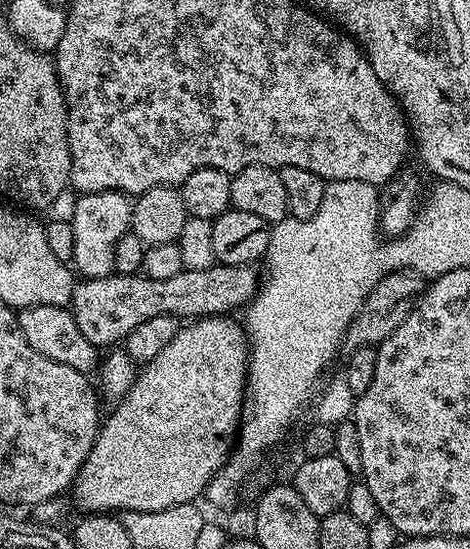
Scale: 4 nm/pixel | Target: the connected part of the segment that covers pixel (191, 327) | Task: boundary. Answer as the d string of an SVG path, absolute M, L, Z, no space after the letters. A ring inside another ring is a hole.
M209 316L197 318L181 325L176 331L174 340L154 356L154 360L143 363L142 369L137 373L131 388L127 394L115 403L112 415L103 419L102 425L96 432L96 439L86 456L80 471L76 473L74 491L76 490L76 502L84 512L123 512L137 510L138 512L158 512L162 508L170 508L174 504L186 504L196 502L203 495L204 489L210 484L210 480L224 467L234 450L234 443L238 438L238 431L242 421L242 411L246 406L246 371L248 368L248 356L250 343L248 335L239 321L235 322L232 316Z

